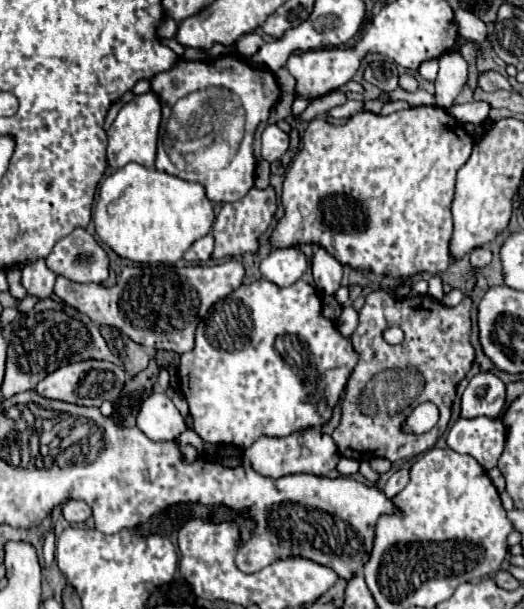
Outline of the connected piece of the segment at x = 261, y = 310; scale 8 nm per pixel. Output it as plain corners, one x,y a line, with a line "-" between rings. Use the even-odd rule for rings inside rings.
260,279
260,281
248,283
248,285
240,285
234,293
230,293
228,297
224,297
222,301
218,301
218,303
214,303
210,307
208,315
198,323
194,349
180,357
178,375
180,375
180,391
182,391
182,395
186,397
188,405
190,405
194,431
206,443
226,443
226,445
236,445
236,447
248,449
262,435
286,437
286,435
290,435
294,431
300,431
300,429
322,427
332,417
332,409
340,401
340,395
342,395
342,391
344,391
344,387
348,383
348,377
350,377
350,373
352,373
356,363
358,363
358,353
352,349
350,339
342,337
340,331
336,329
336,325
322,317
322,297
312,285
308,285
306,281
298,279
290,287
278,287
278,285
274,285
274,283
266,281
266,279

